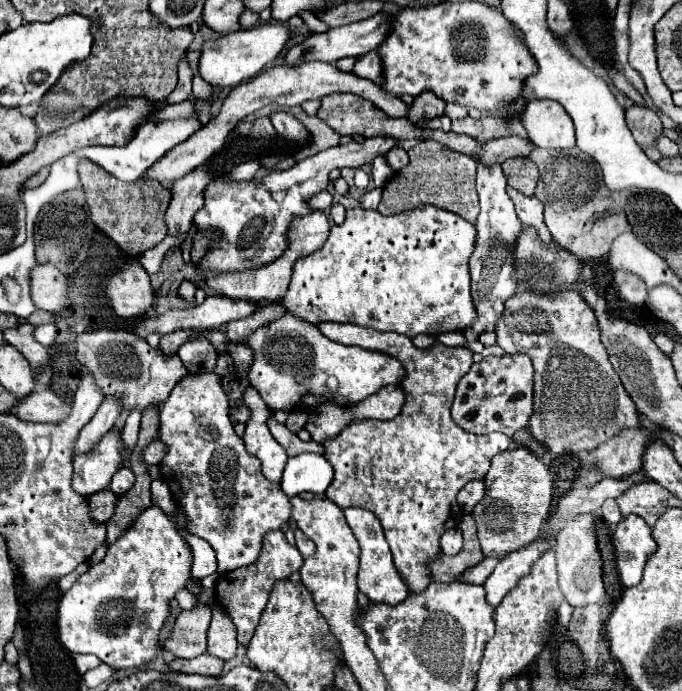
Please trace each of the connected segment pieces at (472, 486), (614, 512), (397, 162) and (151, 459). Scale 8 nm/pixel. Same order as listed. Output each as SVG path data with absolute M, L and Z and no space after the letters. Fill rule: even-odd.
M468 482L460 492L458 492L458 504L462 506L464 512L470 512L484 496L484 482Z
M606 500L606 502L602 504L602 516L604 516L604 520L606 520L608 524L618 524L618 522L622 520L622 512L620 512L616 500Z
M398 146L392 148L392 152L386 152L384 158L386 158L386 162L388 162L394 172L402 170L408 164L406 150L404 148L398 148Z
M156 440L156 442L152 442L152 444L144 450L144 462L146 462L146 464L160 464L160 460L164 458L164 452L166 452L164 442Z

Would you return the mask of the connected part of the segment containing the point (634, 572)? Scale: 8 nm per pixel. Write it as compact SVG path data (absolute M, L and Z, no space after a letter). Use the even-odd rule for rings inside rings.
M640 516L624 518L612 538L616 552L616 568L624 586L636 586L642 580L642 570L656 550L652 528Z

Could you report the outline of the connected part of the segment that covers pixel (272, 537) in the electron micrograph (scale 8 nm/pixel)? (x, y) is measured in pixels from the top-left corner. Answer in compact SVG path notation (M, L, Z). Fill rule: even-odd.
M274 530L274 532L268 532L264 536L262 552L260 552L260 556L258 556L258 560L254 564L218 576L216 588L214 588L216 602L226 610L226 614L236 624L238 642L242 646L248 646L248 640L252 640L252 636L256 632L256 624L260 622L262 610L268 604L268 596L270 596L274 584L280 582L280 580L288 580L294 572L298 572L302 568L302 564L304 564L304 558L298 552L298 548L288 544L288 540L282 534L282 530Z

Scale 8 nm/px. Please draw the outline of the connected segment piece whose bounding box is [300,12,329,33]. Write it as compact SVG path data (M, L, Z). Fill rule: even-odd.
M302 12L300 17L312 32L321 33L329 29L329 27L318 18L318 15L312 14L312 12Z

